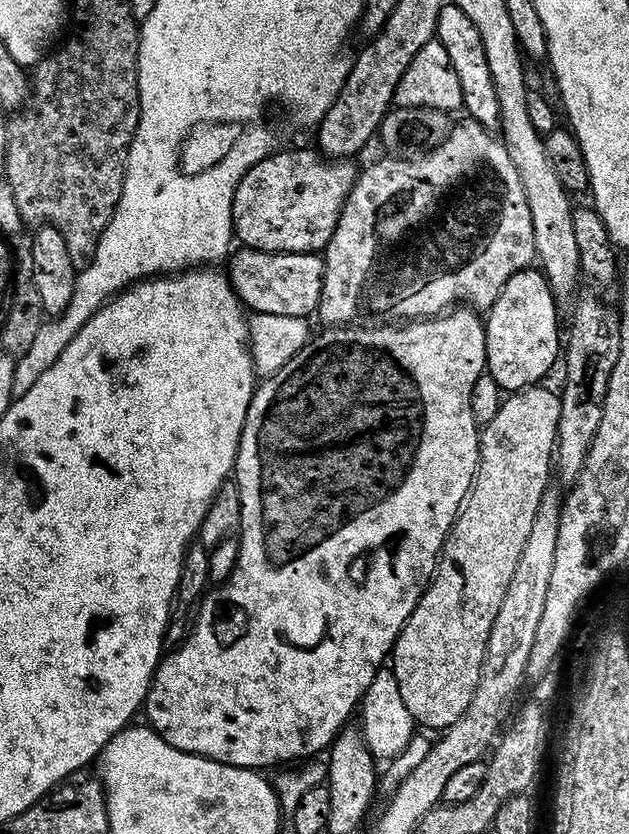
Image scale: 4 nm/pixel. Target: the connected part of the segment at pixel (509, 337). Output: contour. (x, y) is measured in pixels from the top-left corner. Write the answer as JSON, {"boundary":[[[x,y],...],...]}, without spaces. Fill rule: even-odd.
{"boundary":[[[539,267],[522,270],[501,284],[504,285],[500,297],[493,302],[492,313],[486,316],[486,362],[489,375],[499,389],[512,392],[521,383],[520,372],[538,367],[544,356],[561,347],[562,329],[556,314],[556,299]]]}

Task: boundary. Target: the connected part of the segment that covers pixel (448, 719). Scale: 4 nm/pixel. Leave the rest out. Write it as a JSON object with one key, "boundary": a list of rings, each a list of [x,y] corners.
{"boundary":[[[524,426],[532,440],[518,444],[514,454],[500,450],[498,438],[494,444],[481,445],[475,482],[458,509],[461,518],[454,530],[454,541],[441,554],[440,569],[432,585],[409,614],[404,629],[399,629],[390,649],[390,672],[396,676],[402,702],[421,725],[447,730],[469,712],[484,670],[492,627],[531,538],[544,489],[554,471],[547,455],[542,468],[529,465],[526,451],[548,448],[550,430],[559,433],[561,428]]]}

